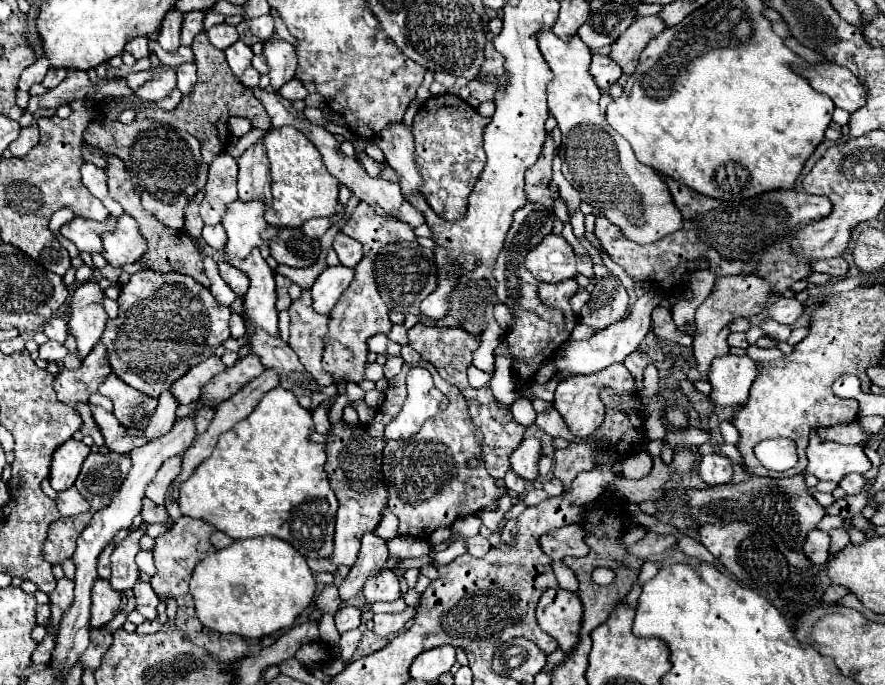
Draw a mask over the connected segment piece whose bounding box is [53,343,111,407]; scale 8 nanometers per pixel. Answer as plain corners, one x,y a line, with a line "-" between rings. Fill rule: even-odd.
97,343
77,369
59,371
59,375
53,381
53,389
61,403
69,407
77,407
79,403
87,403
89,395
97,391
97,387
107,379
109,373
111,367
107,361
105,347

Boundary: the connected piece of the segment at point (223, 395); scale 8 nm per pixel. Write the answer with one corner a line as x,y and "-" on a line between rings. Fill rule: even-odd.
255,353
247,355
245,359
239,359
231,369
225,369
223,373
215,375
213,381
207,385
207,389
203,389
201,395
201,405
217,405
225,399
229,399
231,395
235,395
243,385
247,385
251,379
259,377
263,373
263,365
259,363
259,357

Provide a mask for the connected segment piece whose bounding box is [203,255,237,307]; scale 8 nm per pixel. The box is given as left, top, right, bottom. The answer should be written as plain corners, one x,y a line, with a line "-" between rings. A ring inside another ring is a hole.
205,255
203,257
203,263
205,263
205,273
207,273
207,277
209,277
209,281
211,281
211,295
221,303
221,305
227,305
227,307
233,307
233,303
237,301
237,295
231,291
231,287
221,279
221,275
219,275
219,271
217,271
217,263
209,257
209,255

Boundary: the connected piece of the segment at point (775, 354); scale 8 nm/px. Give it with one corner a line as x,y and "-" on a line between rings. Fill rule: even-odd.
750,345
746,350
746,354
757,362
774,361
784,356
778,348
763,349
757,345

